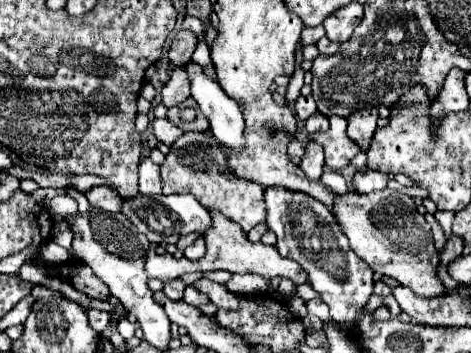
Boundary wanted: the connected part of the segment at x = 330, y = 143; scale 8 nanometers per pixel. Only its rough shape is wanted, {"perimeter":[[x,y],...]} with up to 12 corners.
{"perimeter":[[330,117],[326,133],[312,137],[322,143],[326,165],[340,171],[362,151],[346,135],[346,119]]}

